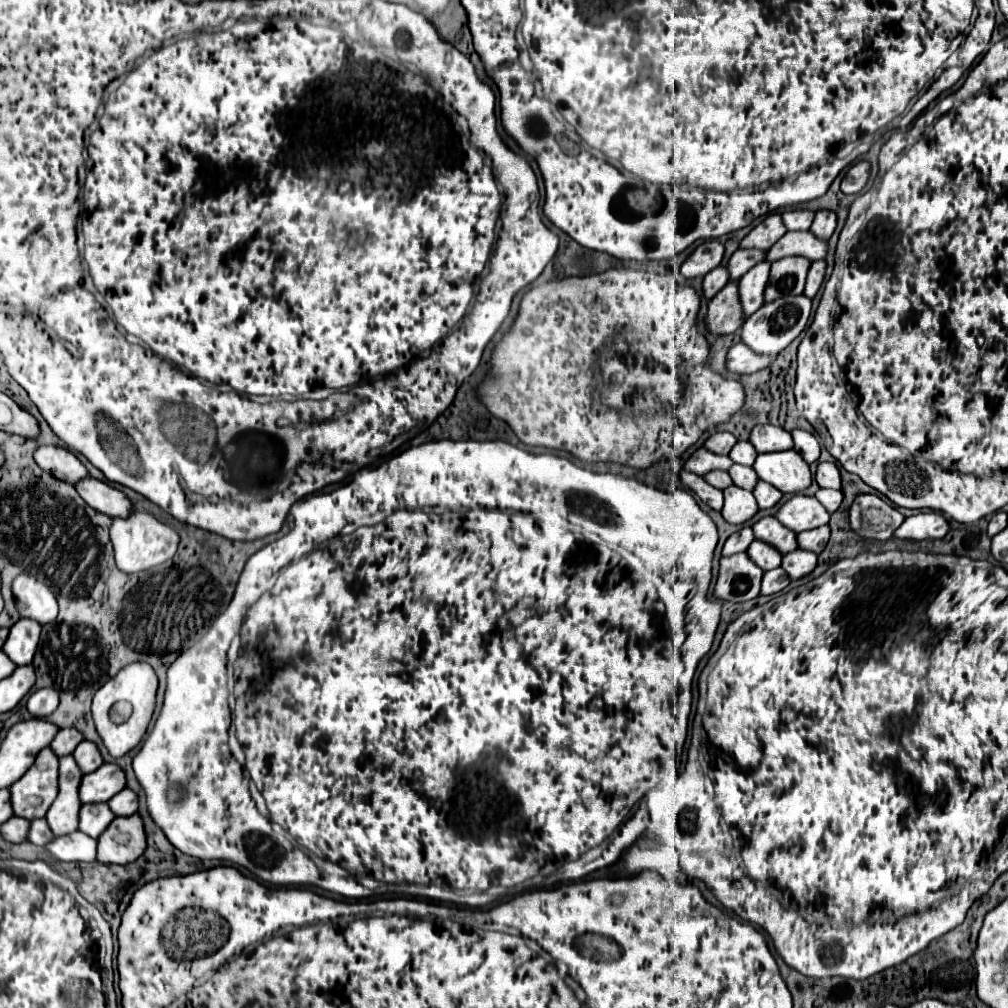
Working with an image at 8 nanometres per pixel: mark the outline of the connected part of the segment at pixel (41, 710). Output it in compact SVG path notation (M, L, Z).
M42 688L28 698L28 710L36 718L50 716L58 706L58 694L52 688Z

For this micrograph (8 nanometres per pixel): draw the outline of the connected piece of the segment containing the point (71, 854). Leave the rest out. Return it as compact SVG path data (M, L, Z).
M84 832L58 836L44 848L64 862L94 862L96 860L96 838L88 838L88 834Z

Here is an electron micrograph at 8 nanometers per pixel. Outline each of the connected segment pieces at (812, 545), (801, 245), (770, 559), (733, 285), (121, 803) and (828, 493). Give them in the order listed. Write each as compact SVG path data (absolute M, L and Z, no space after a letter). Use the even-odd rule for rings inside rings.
M820 526L820 528L808 530L808 532L800 532L798 534L798 546L802 550L810 550L814 554L820 554L826 548L828 538L830 538L830 528L828 526Z
M810 230L786 232L766 254L768 262L786 258L786 256L804 256L808 260L824 260L828 252L828 242L816 238Z
M754 540L754 542L752 542L752 546L748 548L748 556L750 556L764 572L774 570L774 568L778 568L778 566L782 564L782 554L780 554L776 548L772 548L770 544L762 542L762 540Z
M738 280L728 282L708 304L708 330L714 334L732 334L744 324L744 320L746 318L738 296Z
M124 788L120 794L116 794L108 802L108 806L118 816L130 816L130 814L134 814L138 810L138 796L130 788Z
M820 488L820 490L816 492L816 498L818 498L818 500L822 502L822 506L832 514L832 512L836 512L838 506L842 504L844 494L842 494L842 490L824 490L824 488Z

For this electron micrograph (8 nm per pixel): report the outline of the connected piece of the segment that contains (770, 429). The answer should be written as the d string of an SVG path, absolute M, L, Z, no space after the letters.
M764 424L764 426L756 426L752 430L750 436L752 446L762 454L762 452L782 452L782 450L790 450L794 448L792 442L792 434L786 432L780 426L772 426L772 424Z

